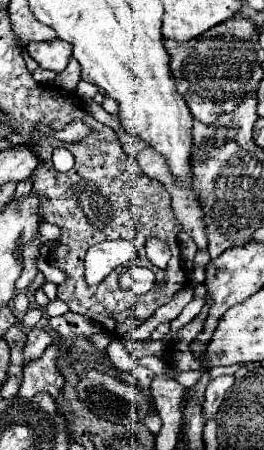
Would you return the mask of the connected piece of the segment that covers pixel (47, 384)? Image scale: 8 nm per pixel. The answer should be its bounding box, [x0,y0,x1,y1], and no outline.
[20,344,64,398]

